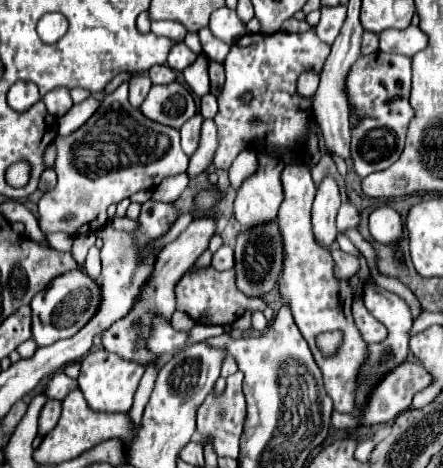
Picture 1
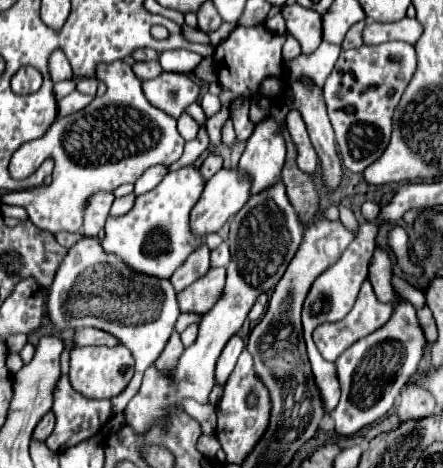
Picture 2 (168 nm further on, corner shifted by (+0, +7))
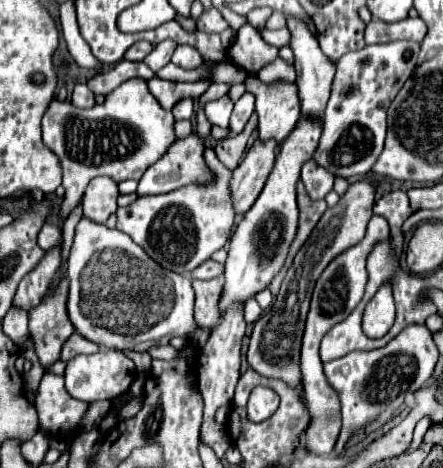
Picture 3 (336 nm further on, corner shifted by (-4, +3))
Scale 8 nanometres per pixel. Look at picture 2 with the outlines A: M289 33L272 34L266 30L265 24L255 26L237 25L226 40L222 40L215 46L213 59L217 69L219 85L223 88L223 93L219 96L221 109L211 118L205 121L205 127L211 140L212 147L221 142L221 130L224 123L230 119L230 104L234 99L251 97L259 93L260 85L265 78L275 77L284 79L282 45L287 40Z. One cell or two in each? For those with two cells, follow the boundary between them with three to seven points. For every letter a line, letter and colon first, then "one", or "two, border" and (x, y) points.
A: one

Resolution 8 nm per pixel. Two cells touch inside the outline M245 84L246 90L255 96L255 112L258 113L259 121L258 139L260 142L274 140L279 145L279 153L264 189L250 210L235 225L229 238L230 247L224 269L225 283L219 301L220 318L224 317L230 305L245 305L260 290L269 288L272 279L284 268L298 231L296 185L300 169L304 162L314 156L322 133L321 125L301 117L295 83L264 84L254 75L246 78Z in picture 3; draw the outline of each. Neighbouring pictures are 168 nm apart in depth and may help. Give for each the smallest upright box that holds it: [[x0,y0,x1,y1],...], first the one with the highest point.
[[245,75,301,145],[219,117,322,318]]

